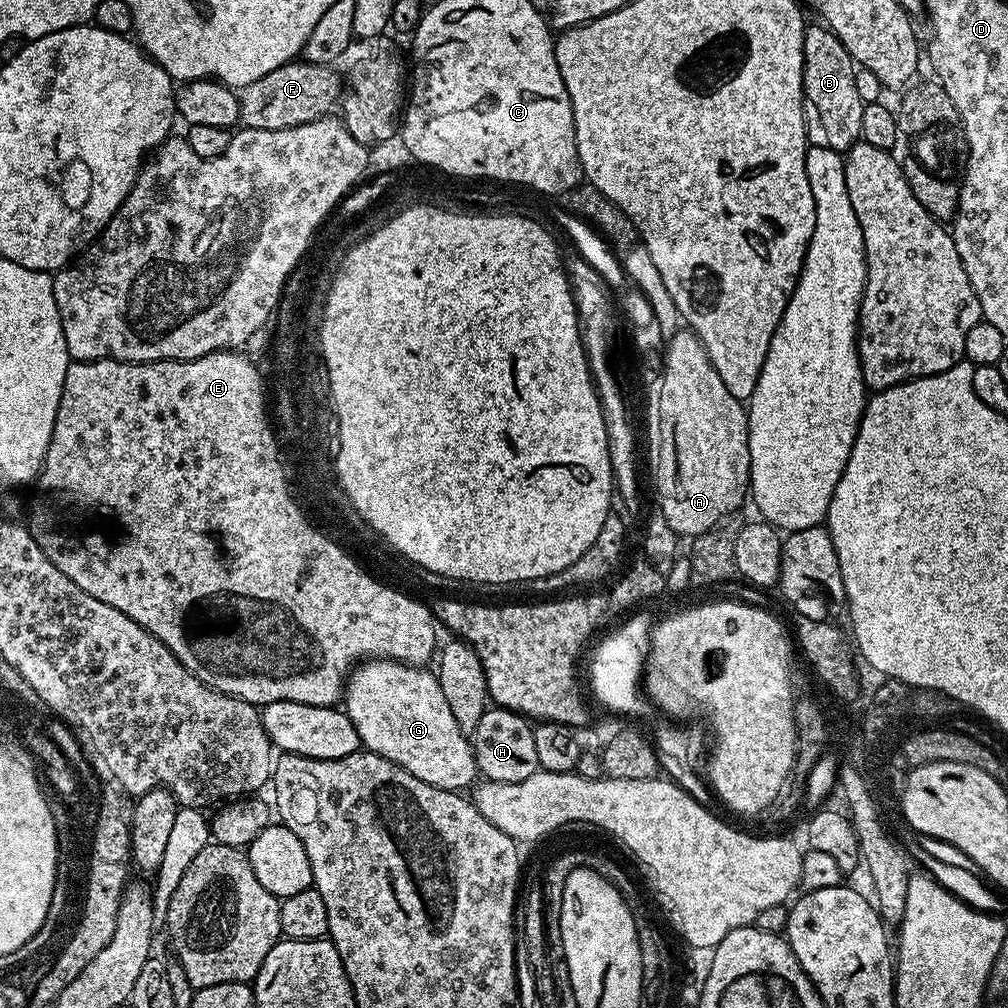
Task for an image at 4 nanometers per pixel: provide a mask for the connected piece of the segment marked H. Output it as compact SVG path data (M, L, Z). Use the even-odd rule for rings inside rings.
M489 707L478 722L478 730L471 733L472 753L476 755L476 767L484 780L509 784L530 778L540 768L534 746L533 725L523 716L508 708Z

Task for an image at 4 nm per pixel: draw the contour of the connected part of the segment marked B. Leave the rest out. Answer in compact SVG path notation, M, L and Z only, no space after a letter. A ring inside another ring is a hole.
M827 26L820 28L805 27L804 30L804 98L805 101L816 111L815 122L808 126L808 143L818 148L829 148L841 154L847 153L849 148L854 147L860 140L860 131L862 130L862 110L865 103L858 96L855 74L857 65L852 63L850 54L846 46L829 30Z

